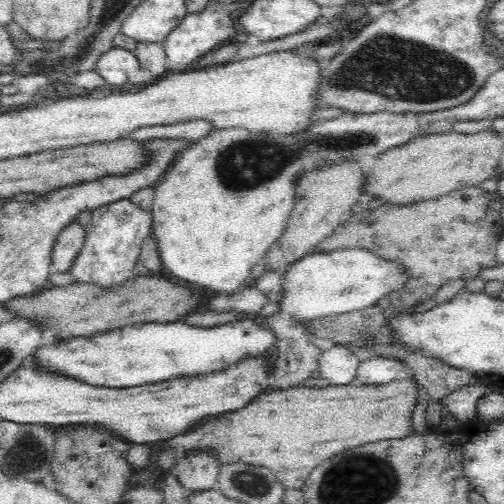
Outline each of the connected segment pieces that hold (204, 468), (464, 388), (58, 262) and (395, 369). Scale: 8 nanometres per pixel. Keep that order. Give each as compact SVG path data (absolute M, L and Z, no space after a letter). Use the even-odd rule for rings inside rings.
M198 448L177 459L172 471L186 490L202 492L216 487L220 467L213 450Z
M487 378L479 384L459 385L456 390L450 391L448 396L441 400L445 412L449 412L457 424L464 424L467 420L473 421L477 418L478 399L488 392L491 392L493 383Z
M80 221L70 222L58 233L52 252L51 266L57 272L70 272L71 266L85 241L85 228Z
M370 357L361 362L357 372L352 384L376 386L392 380L404 380L408 368L394 357Z

